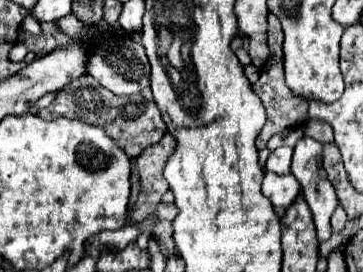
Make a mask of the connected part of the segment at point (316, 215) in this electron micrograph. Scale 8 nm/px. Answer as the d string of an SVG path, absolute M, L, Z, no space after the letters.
M303 136L295 144L291 172L299 180L303 198L311 208L313 222L317 228L317 238L321 242L329 240L331 238L329 220L335 208L339 206L339 200L333 184L325 176L325 168L321 164L321 144L317 140Z

